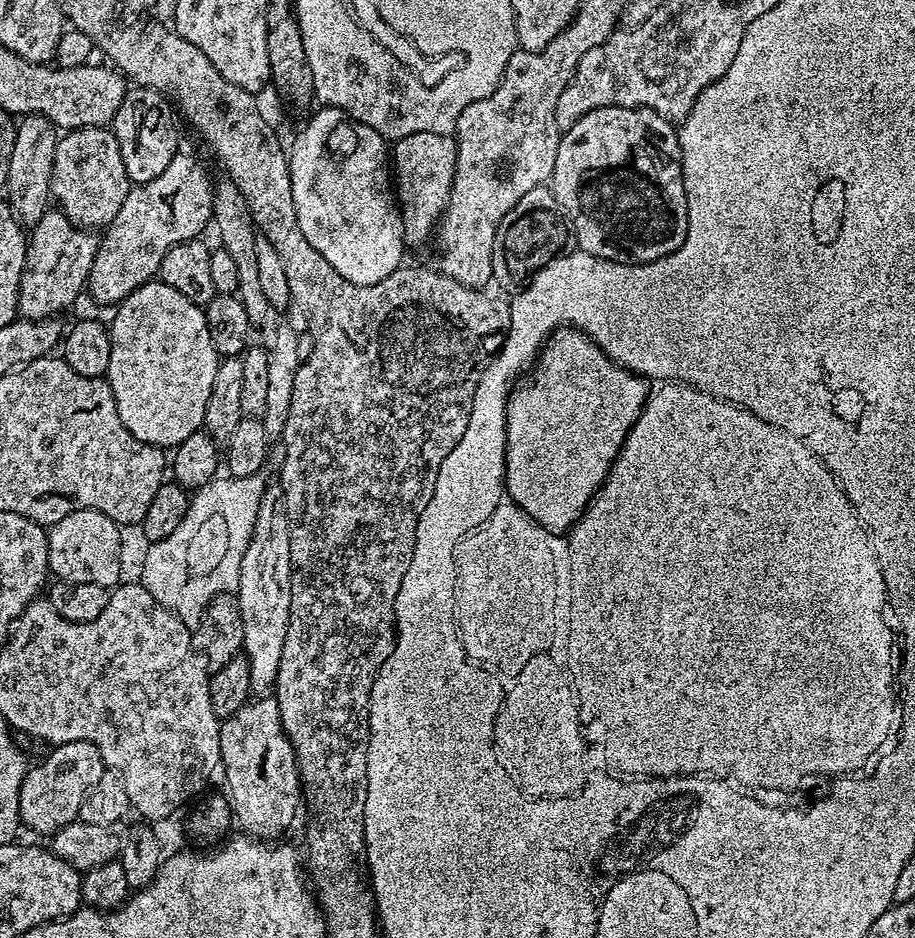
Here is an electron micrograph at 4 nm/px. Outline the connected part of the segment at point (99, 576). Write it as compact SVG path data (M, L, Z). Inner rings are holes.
M93 508L74 510L47 529L48 571L65 584L94 582L94 586L113 589L121 583L120 577L121 525Z

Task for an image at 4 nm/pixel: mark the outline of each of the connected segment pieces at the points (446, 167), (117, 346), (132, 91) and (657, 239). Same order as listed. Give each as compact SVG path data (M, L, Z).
M410 134L395 141L390 152L390 164L394 169L394 191L400 205L400 216L404 219L404 243L408 246L420 244L431 232L433 235L448 204L456 169L455 139L451 135Z
M149 282L142 285L141 288L135 288L125 300L115 305L113 312L116 313L113 314L112 322L110 321L108 328L110 362L106 379L110 390L114 390L114 402L118 406L118 418L122 418L122 426L126 426L126 430L130 430L130 434L134 434L134 438L138 438L147 444L153 444L155 448L175 449L177 444L186 442L186 438L190 438L190 434L199 432L205 427L206 402L210 402L210 390L214 390L214 374L218 374L218 366L221 362L221 357L217 356L214 350L214 342L210 342L210 330L206 326L203 307L190 302L190 298L182 298L182 294L178 294L178 290L174 290L174 286Z
M132 86L125 91L122 106L118 106L110 127L118 138L118 150L122 150L122 166L126 166L126 174L133 185L145 184L158 178L158 174L170 166L181 147L175 119L177 117L173 105L163 92L143 86Z
M622 106L590 110L574 126L563 129L550 187L564 210L579 251L610 262L645 264L679 250L686 238L688 219L676 133L673 121L654 110Z

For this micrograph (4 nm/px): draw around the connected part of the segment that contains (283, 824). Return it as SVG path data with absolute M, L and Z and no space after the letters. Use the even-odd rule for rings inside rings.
M258 696L220 723L221 771L228 786L229 807L235 823L252 839L279 839L292 824L302 804L296 755L281 722L274 696Z

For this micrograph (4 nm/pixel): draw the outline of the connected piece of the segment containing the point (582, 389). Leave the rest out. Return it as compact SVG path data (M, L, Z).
M571 326L556 329L545 340L534 367L513 387L512 393L508 396L508 406L504 409L504 429L506 430L506 438L504 439L504 484L508 487L510 498L525 514L534 518L534 522L538 522L546 530L561 534L567 533L572 525L580 521L580 515L591 504L597 490L604 485L604 479L608 477L608 472L616 460L616 455L619 454L626 442L626 434L630 434L630 430L634 426L638 414L644 409L646 401L648 401L648 397L644 394L643 384L635 380L631 369L615 364L584 332L579 332Z

